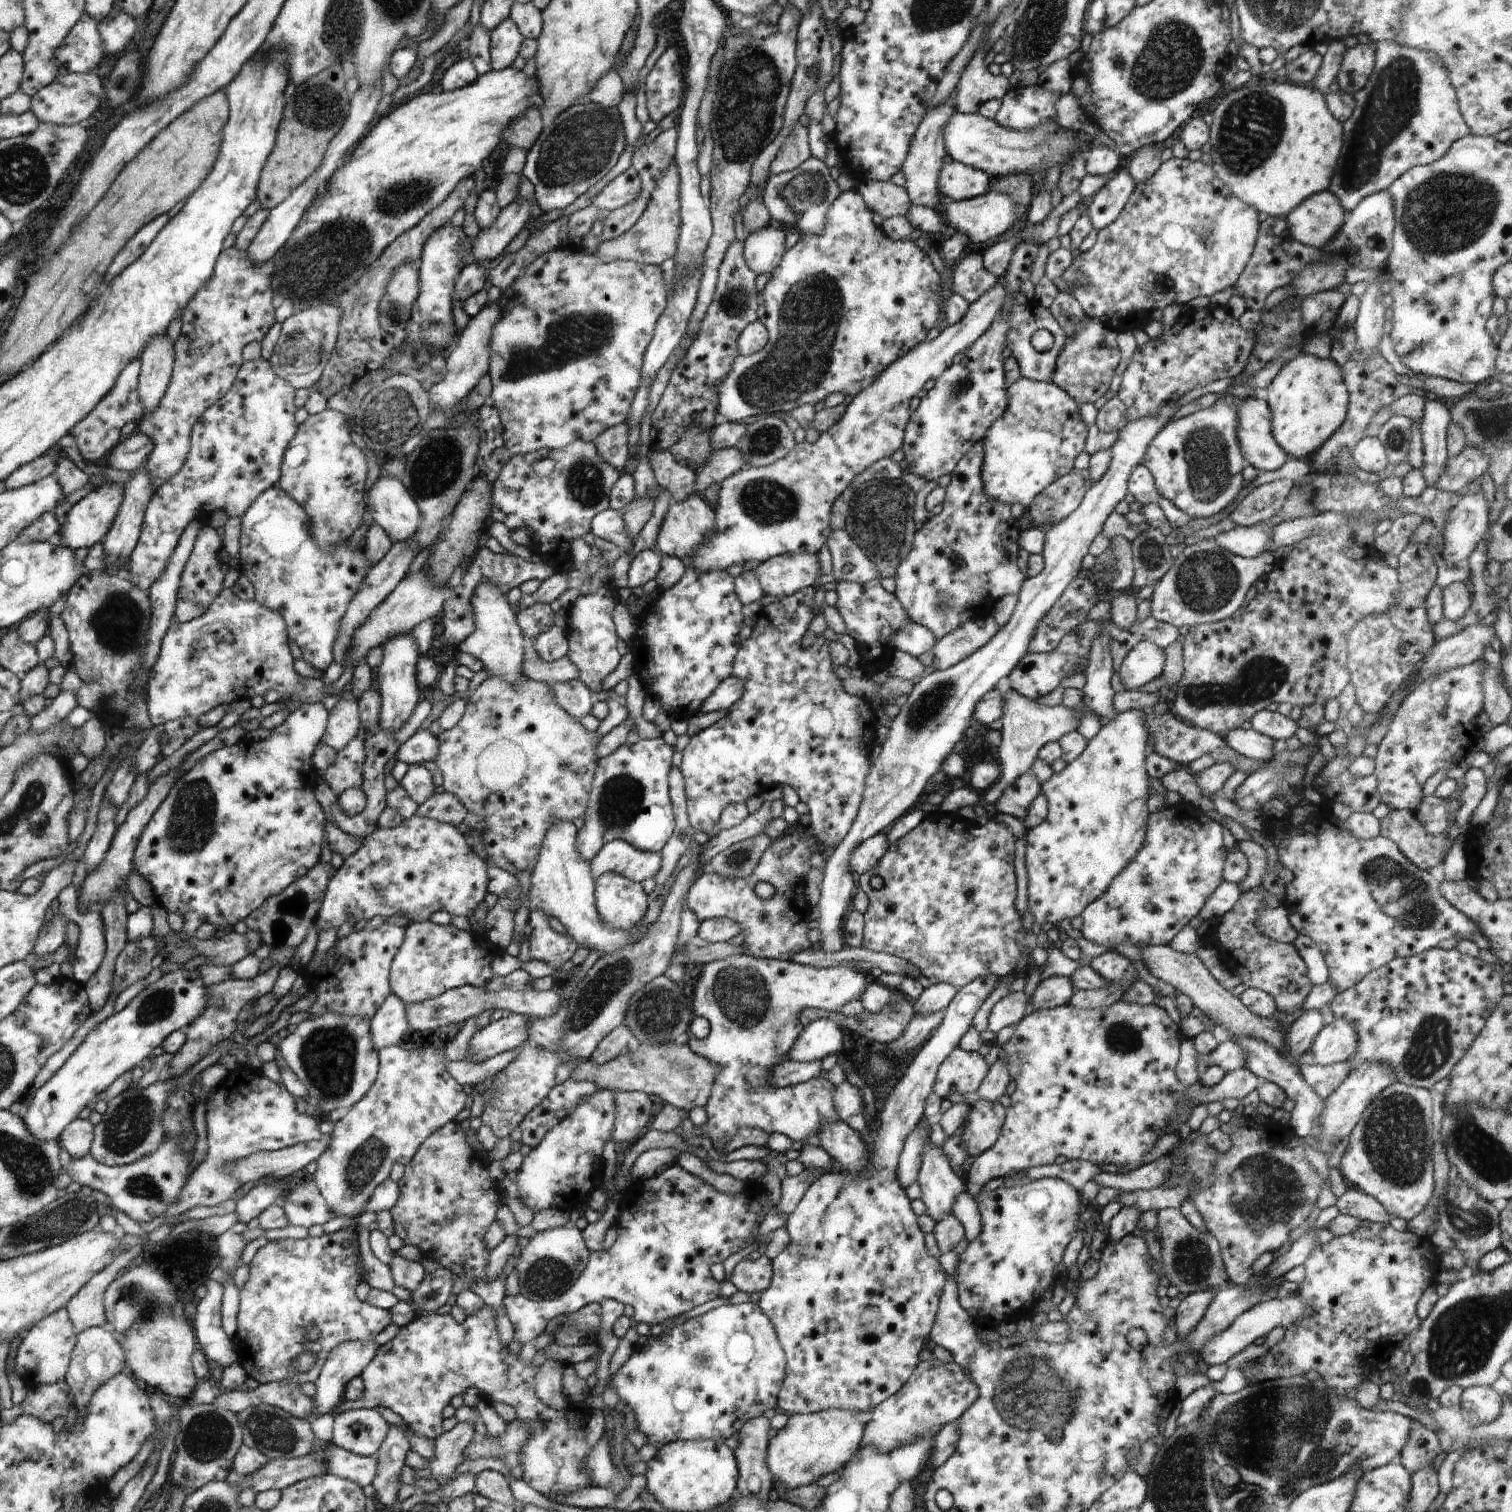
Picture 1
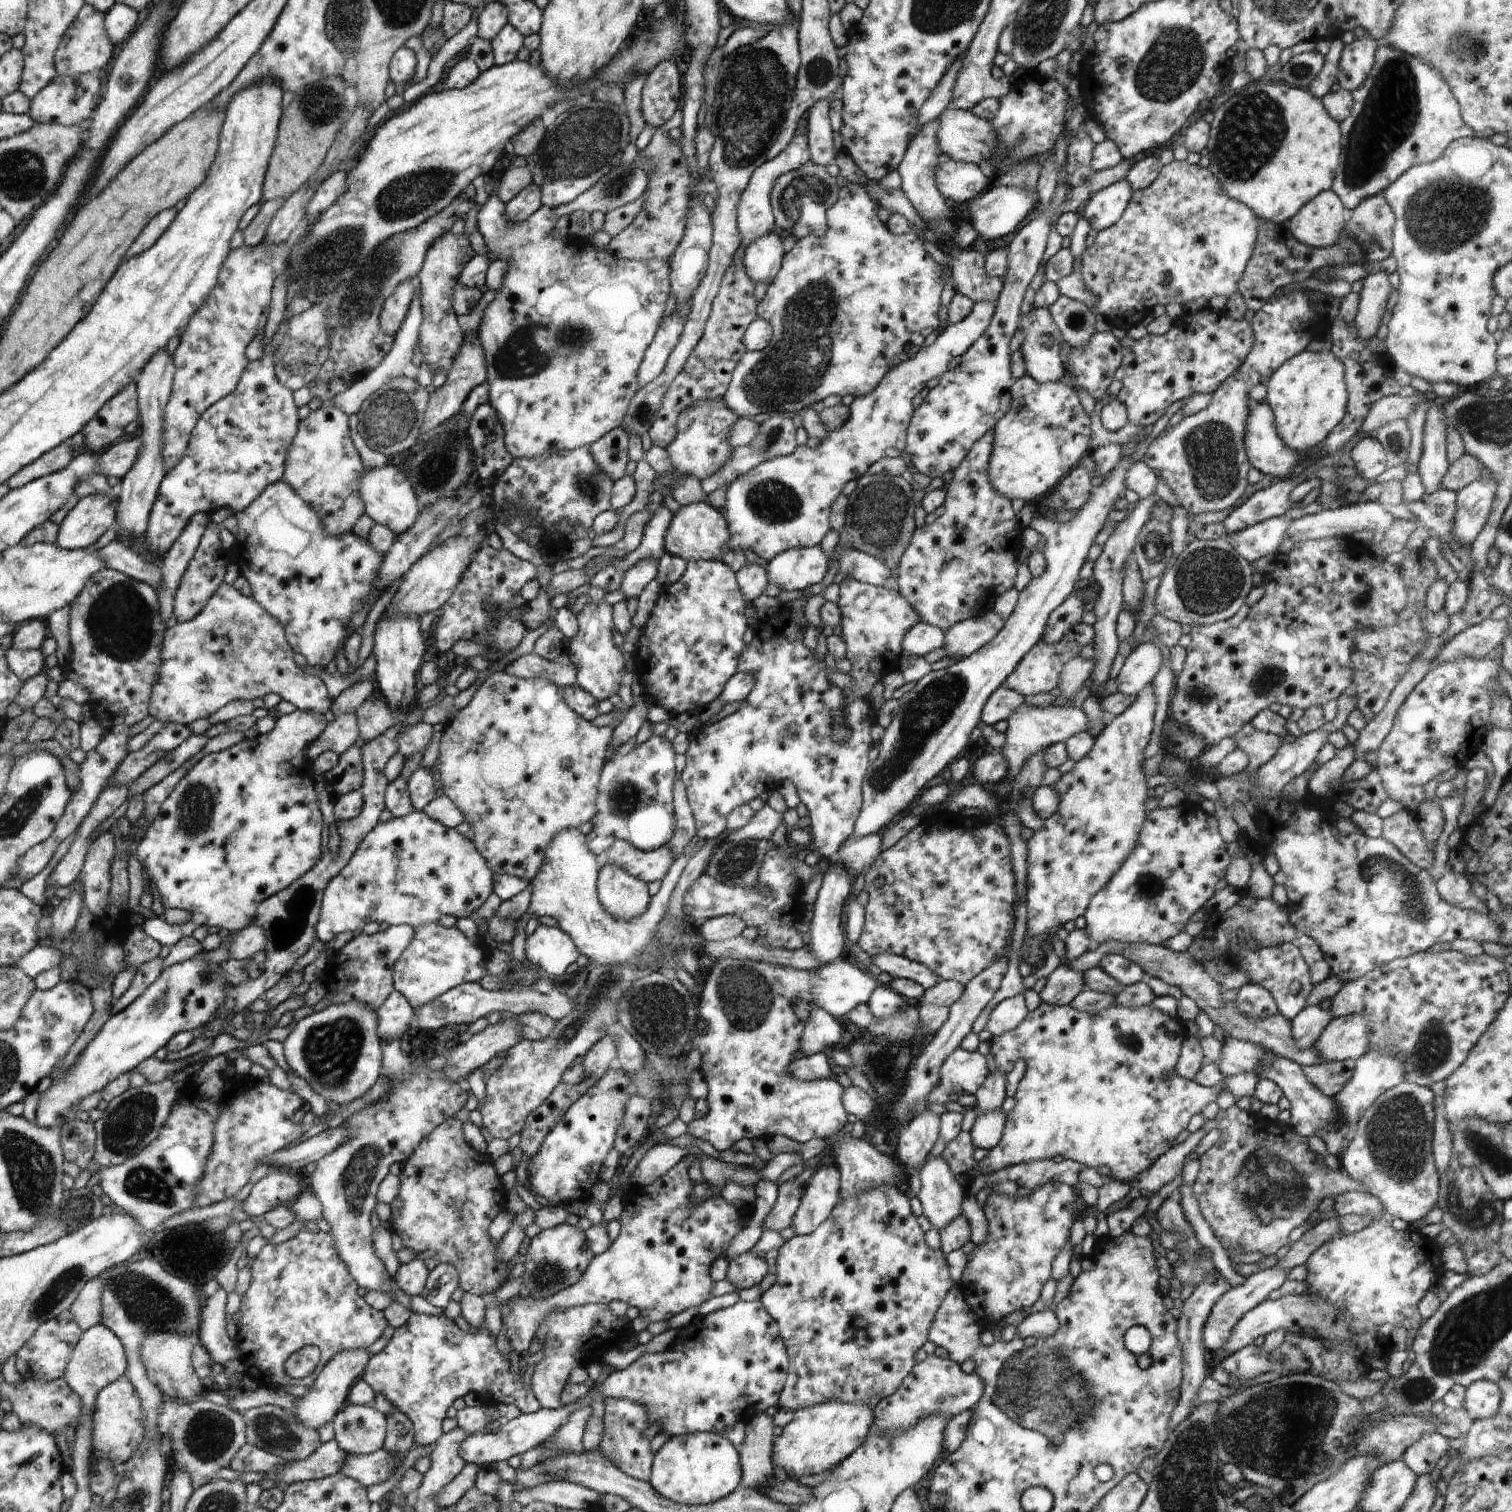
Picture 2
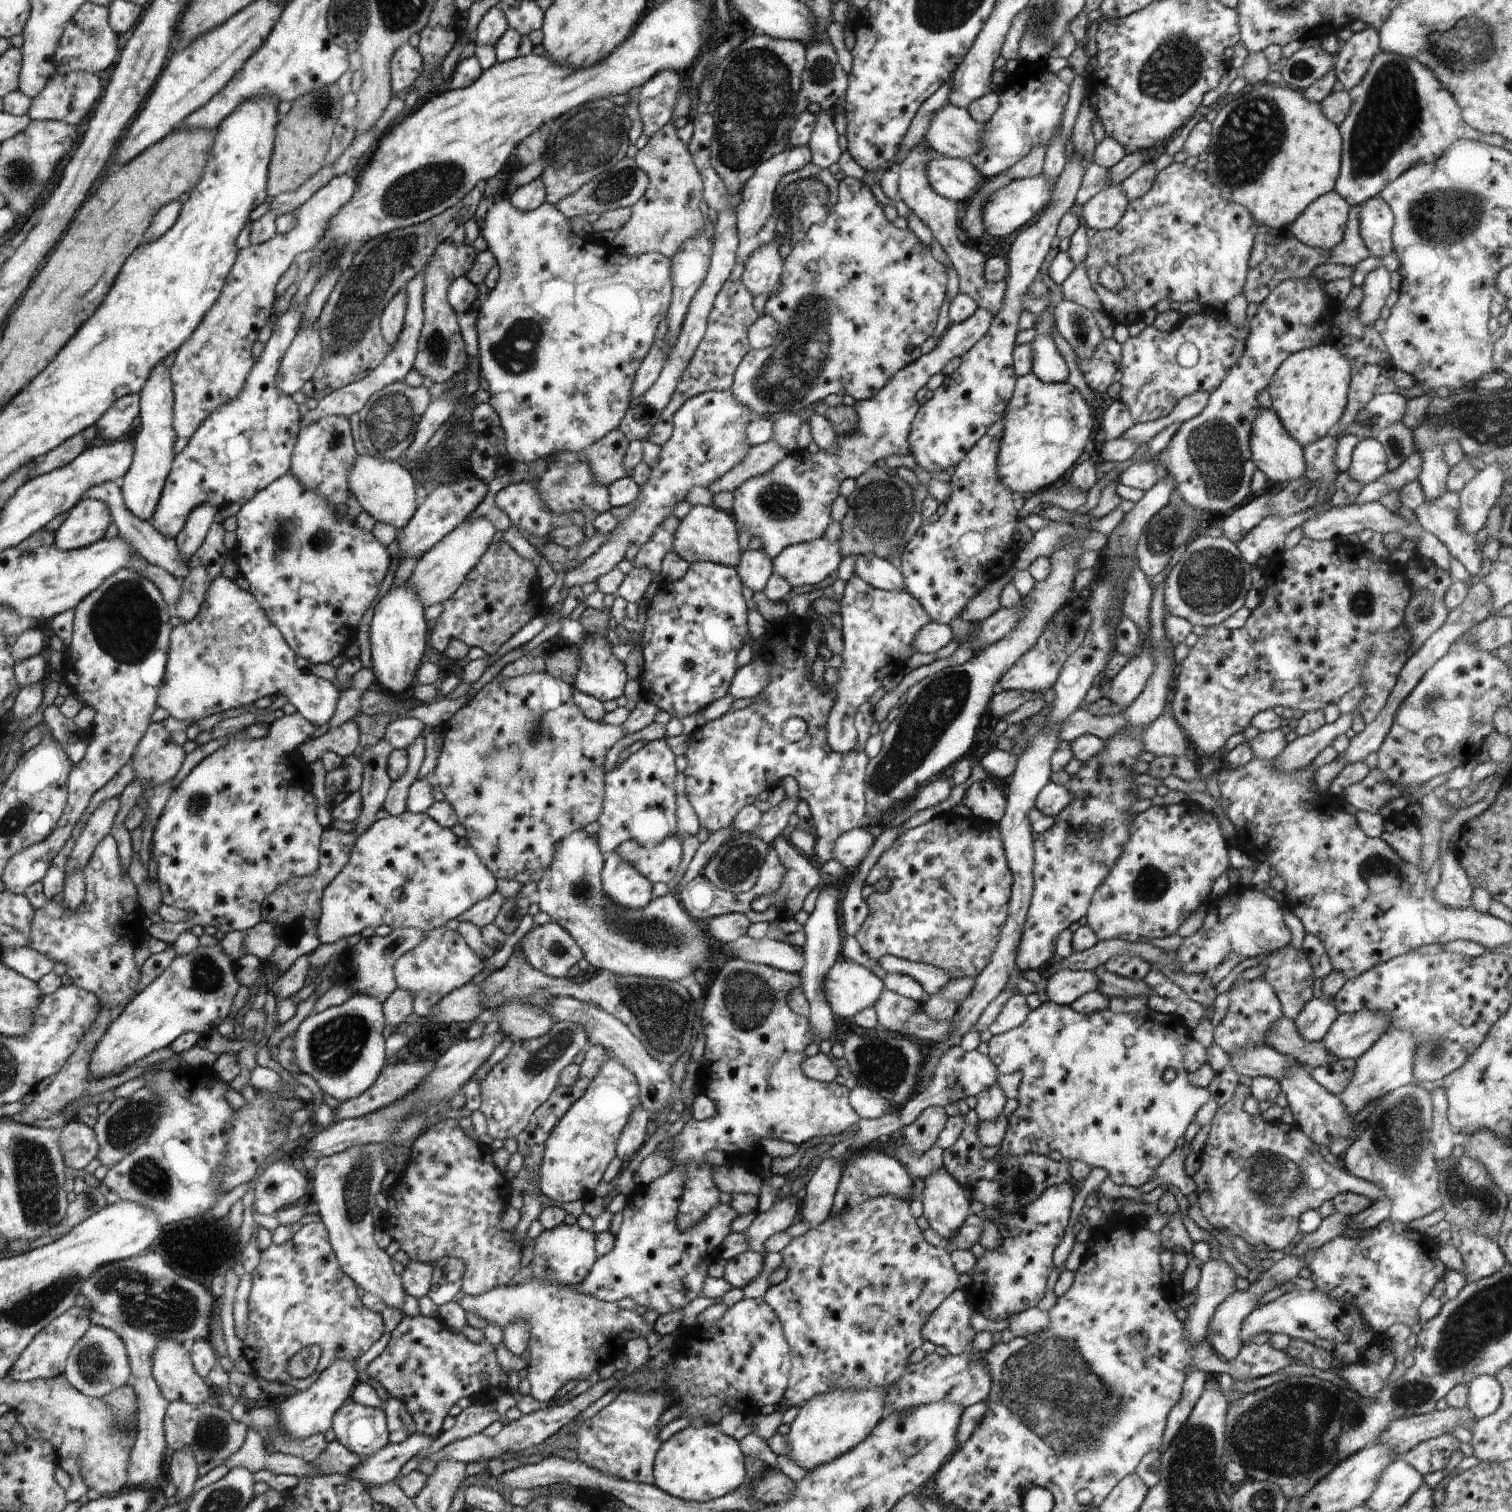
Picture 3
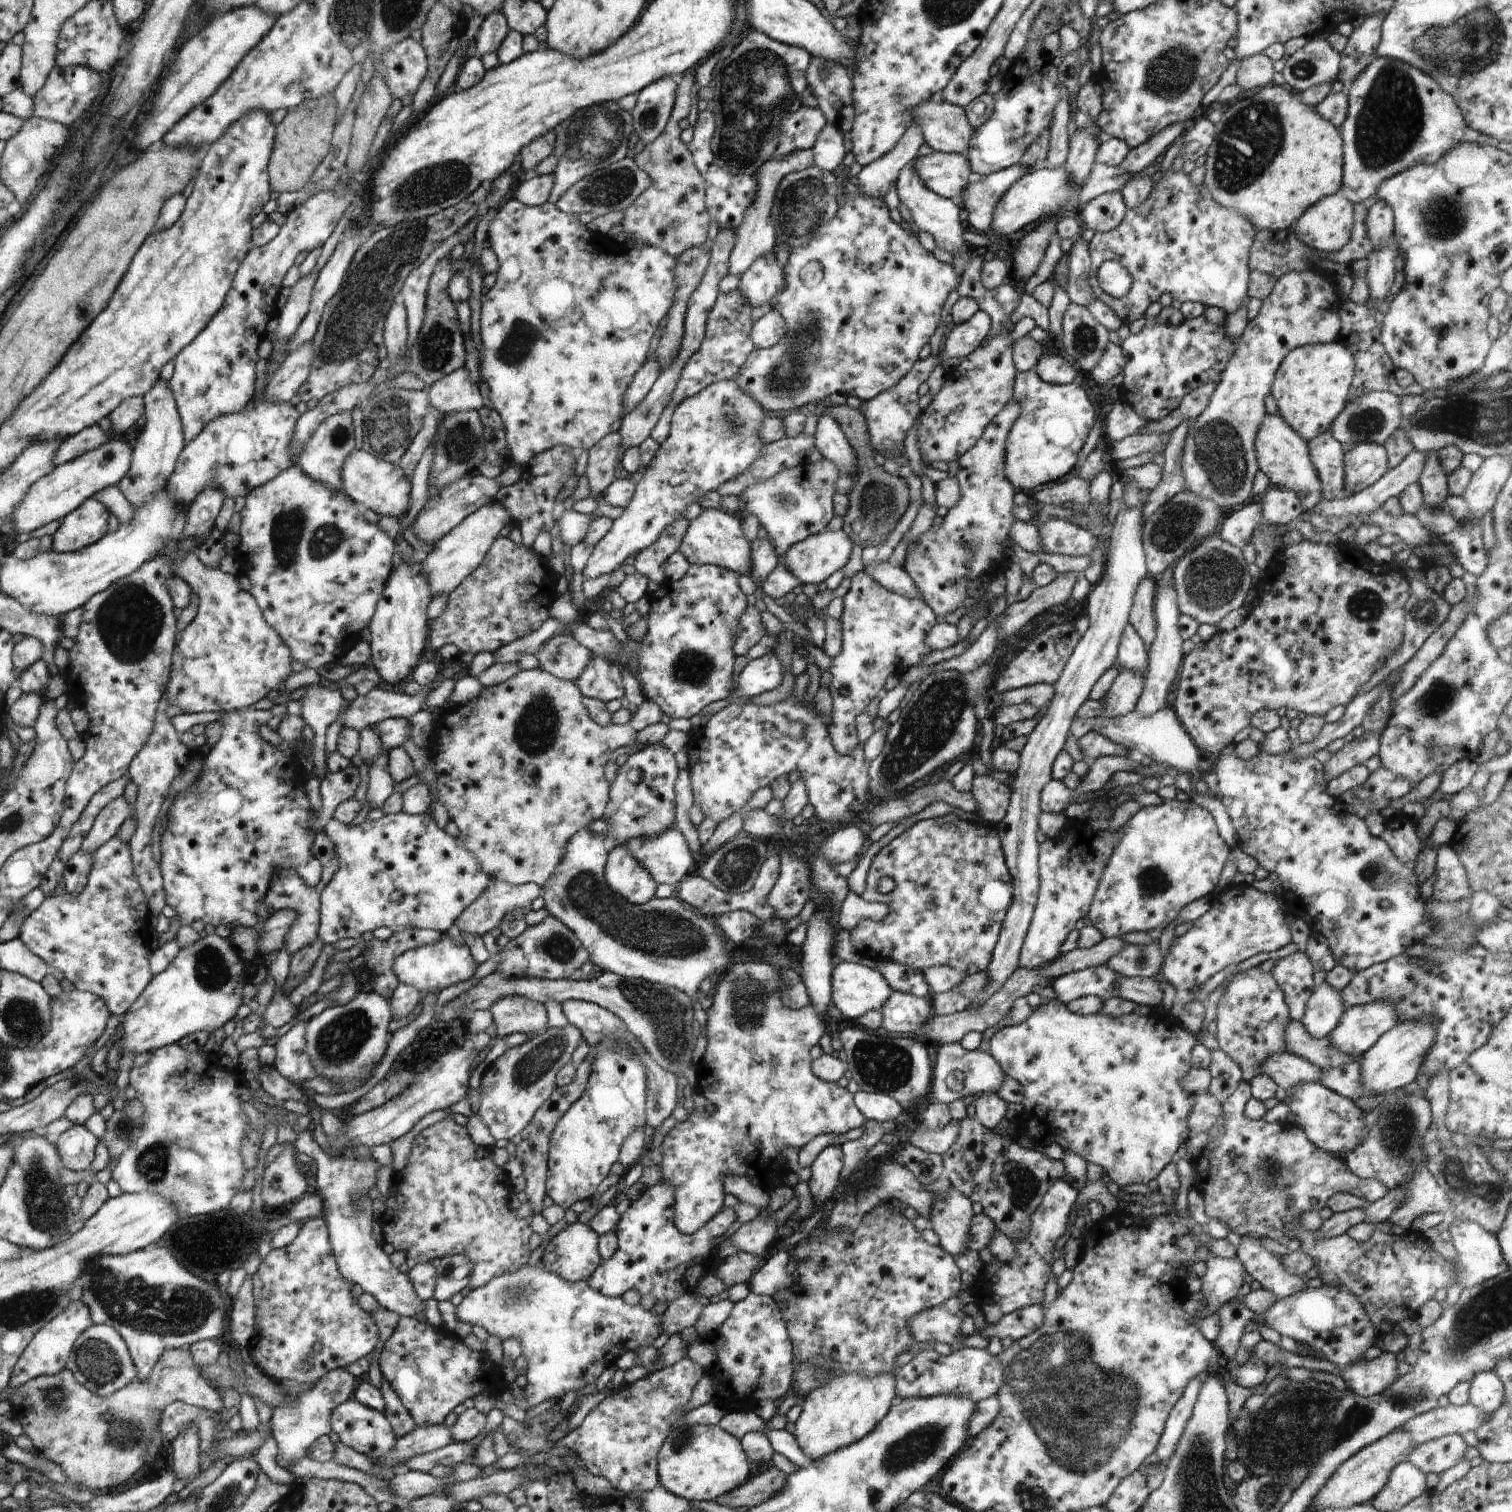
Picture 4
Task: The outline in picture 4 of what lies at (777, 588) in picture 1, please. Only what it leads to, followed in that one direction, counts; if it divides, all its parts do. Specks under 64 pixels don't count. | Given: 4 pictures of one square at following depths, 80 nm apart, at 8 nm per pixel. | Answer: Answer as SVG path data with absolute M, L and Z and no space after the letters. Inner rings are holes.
M826 528L821 533L816 533L792 545L787 550L783 562L792 577L795 577L804 586L814 589L848 562L853 546L853 542L849 540L842 529L830 531Z

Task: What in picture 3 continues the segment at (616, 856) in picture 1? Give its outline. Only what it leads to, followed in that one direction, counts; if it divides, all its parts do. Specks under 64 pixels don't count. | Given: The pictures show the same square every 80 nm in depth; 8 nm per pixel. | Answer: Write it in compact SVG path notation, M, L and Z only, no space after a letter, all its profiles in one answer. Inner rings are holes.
M674 836L658 846L643 847L636 841L626 840L614 852L650 882L662 882L674 887L679 866L682 865L683 842Z

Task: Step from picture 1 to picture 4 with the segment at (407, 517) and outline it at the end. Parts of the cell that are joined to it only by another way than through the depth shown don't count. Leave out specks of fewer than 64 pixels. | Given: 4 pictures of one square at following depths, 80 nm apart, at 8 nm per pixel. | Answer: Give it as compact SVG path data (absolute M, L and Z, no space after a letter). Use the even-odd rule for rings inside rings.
M355 450L343 464L343 487L345 494L358 505L370 508L383 517L405 517L410 509L411 480L402 467L376 458L369 452Z

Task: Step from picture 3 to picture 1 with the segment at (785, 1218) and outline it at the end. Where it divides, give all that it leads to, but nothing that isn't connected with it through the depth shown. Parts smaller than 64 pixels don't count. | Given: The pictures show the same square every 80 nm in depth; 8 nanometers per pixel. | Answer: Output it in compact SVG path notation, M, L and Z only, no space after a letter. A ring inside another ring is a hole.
M804 1169L800 1174L781 1180L781 1197L776 1208L785 1218L796 1208L822 1170Z

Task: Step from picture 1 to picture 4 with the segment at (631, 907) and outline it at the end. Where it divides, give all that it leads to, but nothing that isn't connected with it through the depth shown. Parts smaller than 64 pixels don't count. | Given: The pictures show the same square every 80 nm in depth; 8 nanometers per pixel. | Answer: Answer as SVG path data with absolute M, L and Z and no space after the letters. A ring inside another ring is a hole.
M626 845L614 847L606 866L607 885L635 905L647 903L656 890L655 879L633 857Z

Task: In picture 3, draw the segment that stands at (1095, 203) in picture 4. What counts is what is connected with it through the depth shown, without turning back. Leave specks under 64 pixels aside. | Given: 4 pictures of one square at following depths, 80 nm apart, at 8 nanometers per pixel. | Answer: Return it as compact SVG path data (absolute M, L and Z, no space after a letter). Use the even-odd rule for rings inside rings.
M1108 185L1079 207L1082 224L1094 230L1108 230L1118 224L1127 209L1129 198L1120 185Z

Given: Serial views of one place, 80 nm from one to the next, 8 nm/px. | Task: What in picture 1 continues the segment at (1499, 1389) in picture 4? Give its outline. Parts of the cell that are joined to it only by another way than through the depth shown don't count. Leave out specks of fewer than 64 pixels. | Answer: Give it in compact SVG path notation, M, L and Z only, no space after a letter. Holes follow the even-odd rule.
M1471 1386L1463 1389L1460 1397L1462 1416L1472 1426L1492 1422L1498 1418L1503 1397L1491 1386Z

